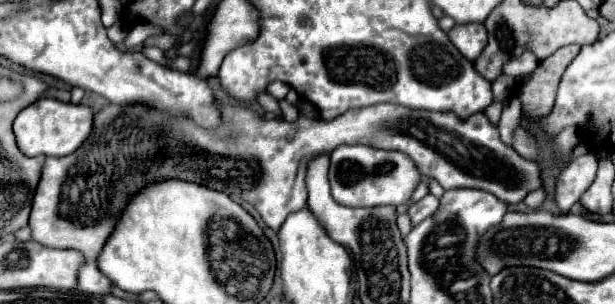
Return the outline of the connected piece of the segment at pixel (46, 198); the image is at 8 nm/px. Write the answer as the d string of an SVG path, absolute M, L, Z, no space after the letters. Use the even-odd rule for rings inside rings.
M218 102L218 106L222 108L224 126L216 132L202 130L188 120L170 120L168 116L152 112L144 106L104 106L96 114L94 130L80 150L64 158L46 158L28 222L32 230L32 240L50 248L74 248L80 250L88 262L96 260L98 252L102 250L104 242L114 230L128 198L136 194L140 188L162 178L180 178L226 192L234 198L242 198L258 210L262 220L272 230L278 230L288 214L306 206L306 162L320 152L332 152L340 144L366 144L372 148L406 152L414 160L418 172L422 172L424 178L438 180L438 184L444 190L478 188L498 196L506 204L518 204L526 198L526 194L542 188L540 166L532 160L522 158L514 148L508 148L500 140L498 130L488 122L488 118L482 112L462 120L454 112L430 112L412 110L398 104L374 104L358 110L348 110L344 116L330 122L314 122L300 116L296 124L288 124L276 120L260 120L260 114L256 114L250 106L244 104L238 106Z

